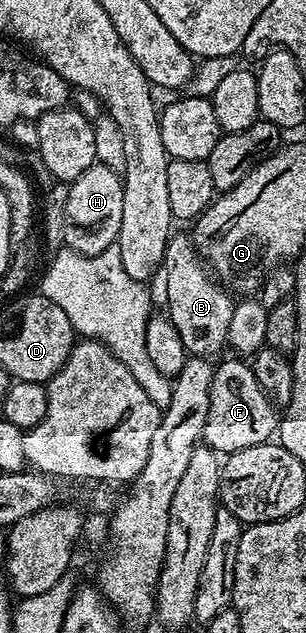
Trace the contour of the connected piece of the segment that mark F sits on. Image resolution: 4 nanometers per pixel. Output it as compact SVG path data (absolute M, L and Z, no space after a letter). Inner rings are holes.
M232 357L216 364L211 381L211 405L201 434L204 446L212 447L222 456L247 449L251 445L268 443L278 434L279 411L263 393L252 366L244 358Z

